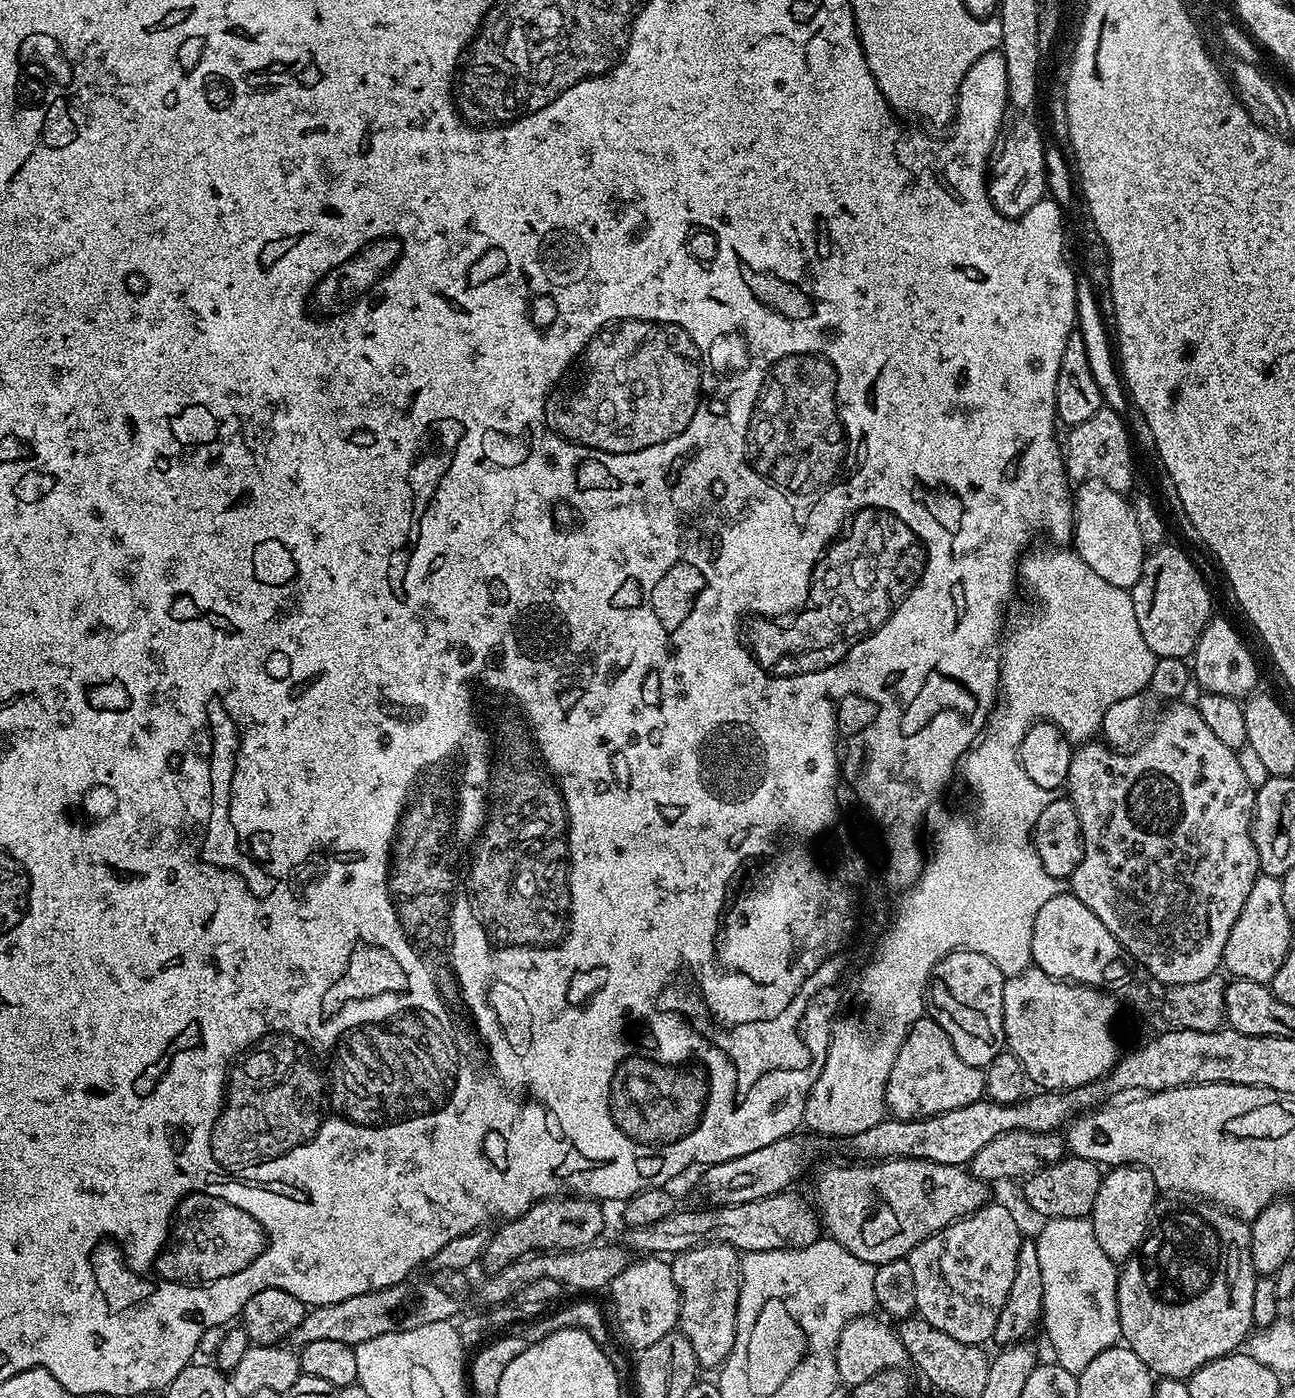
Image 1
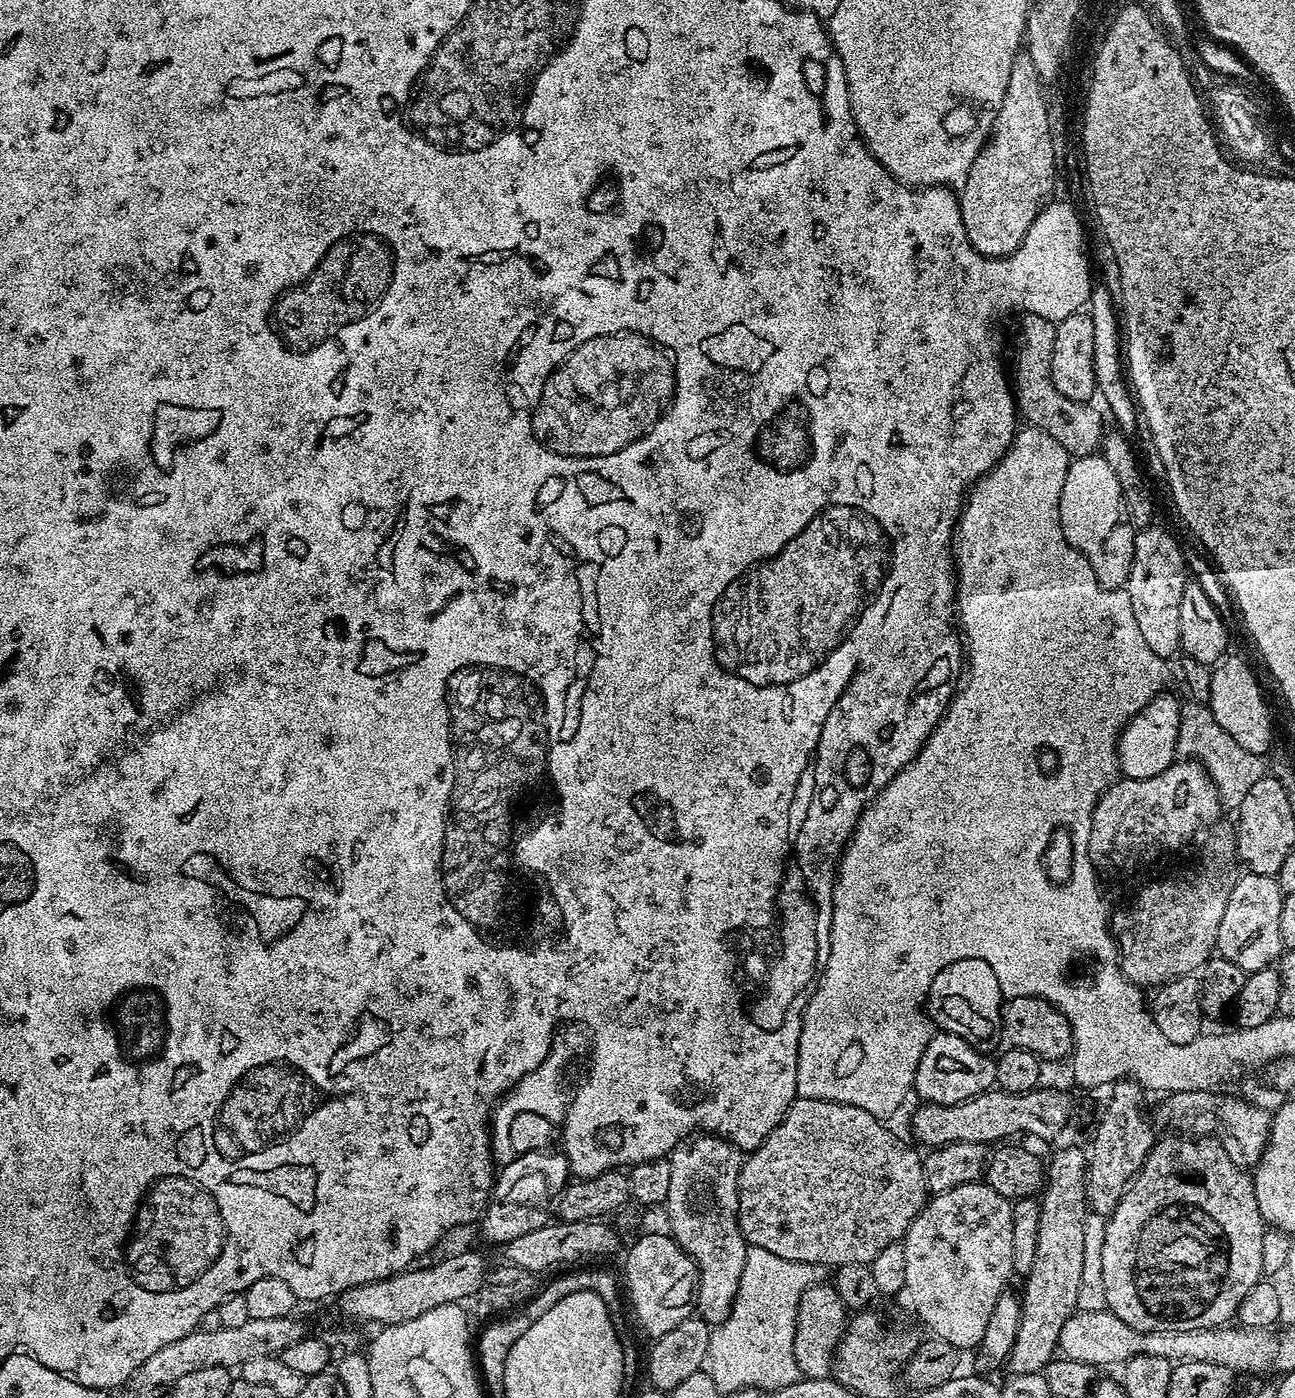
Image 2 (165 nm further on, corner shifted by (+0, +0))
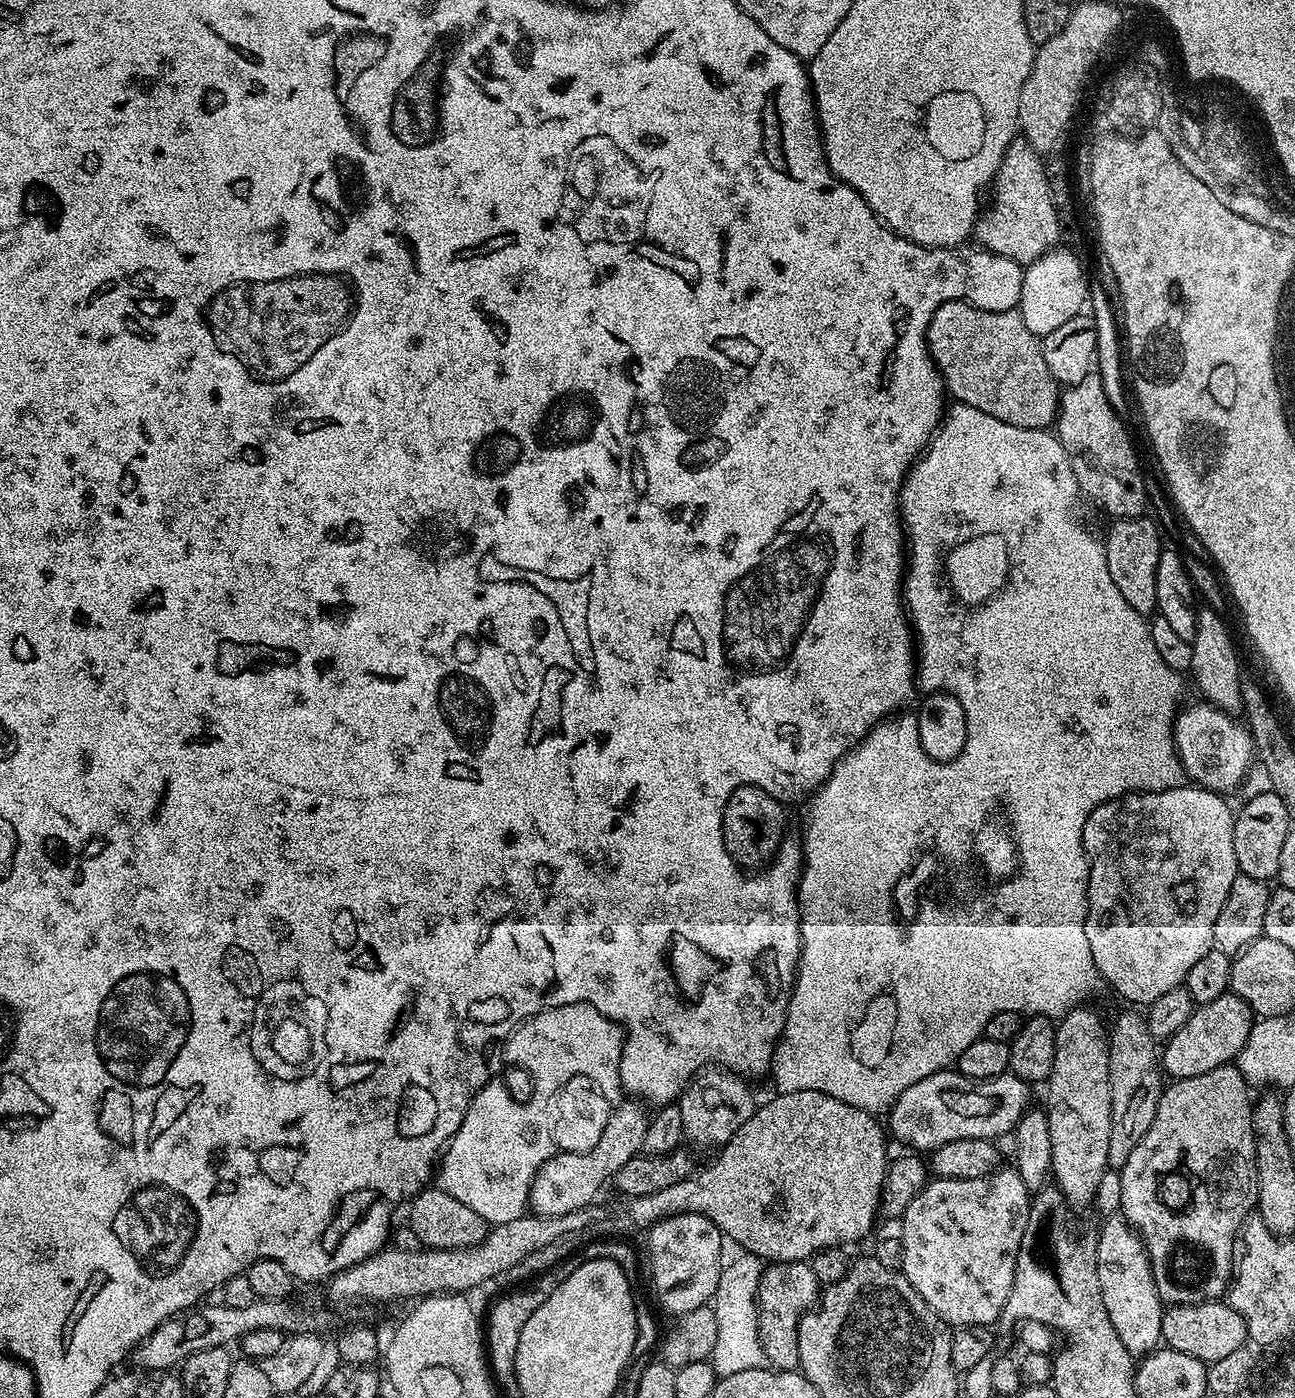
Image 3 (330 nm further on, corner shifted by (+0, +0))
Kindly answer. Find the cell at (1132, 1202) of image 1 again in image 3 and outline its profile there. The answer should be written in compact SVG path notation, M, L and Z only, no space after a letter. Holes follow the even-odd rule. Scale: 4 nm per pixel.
M1140 1010L1128 1011L1132 1012L1120 1012L1113 1024L1111 1021L1108 1041L1112 1103L1108 1167L1112 1170L1124 1167L1126 1158L1130 1158L1130 1150L1134 1150L1134 1146L1142 1142L1146 1130L1150 1130L1156 1117L1160 1094L1166 1087L1165 1081L1160 1081L1162 1060L1158 1055L1158 1041L1150 1034L1145 1013Z

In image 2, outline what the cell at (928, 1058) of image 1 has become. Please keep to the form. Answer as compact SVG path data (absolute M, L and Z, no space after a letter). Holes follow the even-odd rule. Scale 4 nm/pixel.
M937 1031L918 1062L912 1087L926 1104L957 1104L989 1091L996 1082L996 1061L991 1055L971 1048L968 1041L952 1032Z

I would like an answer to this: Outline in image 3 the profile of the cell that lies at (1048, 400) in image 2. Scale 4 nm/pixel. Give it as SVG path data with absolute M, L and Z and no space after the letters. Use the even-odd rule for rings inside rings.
M965 300L946 301L934 310L934 318L928 327L928 352L944 380L947 395L953 401L974 406L982 410L982 414L990 414L1010 426L1048 430L1056 423L1062 388L1046 366L1041 337L1033 329L1033 333L1028 329L1029 321L1018 313L1016 310L984 310Z

